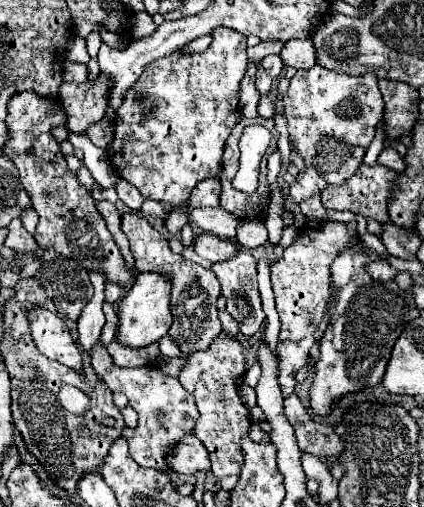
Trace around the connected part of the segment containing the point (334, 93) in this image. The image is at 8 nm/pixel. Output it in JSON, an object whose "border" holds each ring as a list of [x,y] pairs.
{"border":[[[320,65],[298,69],[290,79],[290,89],[284,97],[284,117],[288,121],[290,139],[306,163],[316,155],[316,145],[322,137],[336,137],[348,145],[360,145],[366,149],[374,139],[376,125],[382,121],[382,115],[384,99],[374,73],[352,77]]]}

